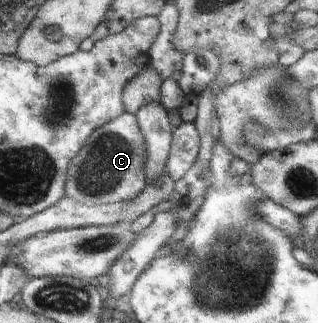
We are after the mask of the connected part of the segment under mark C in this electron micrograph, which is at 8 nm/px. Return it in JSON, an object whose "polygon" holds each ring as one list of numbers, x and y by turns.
{"polygon":[[123,113,90,134,86,144,70,160,64,176,64,194,91,205,134,200,146,188,146,144,134,114]]}

